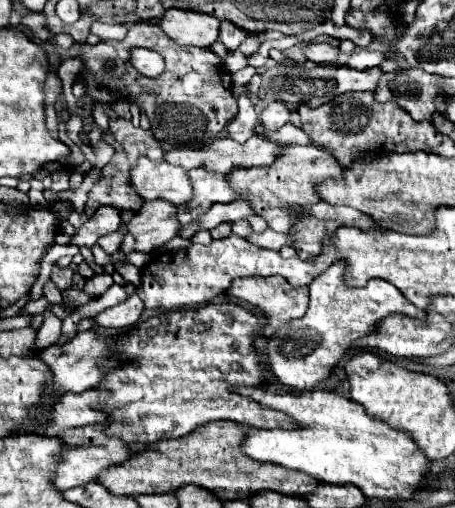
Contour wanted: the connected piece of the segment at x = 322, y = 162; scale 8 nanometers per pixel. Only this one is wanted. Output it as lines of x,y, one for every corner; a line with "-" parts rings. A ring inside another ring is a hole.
285,145
283,153
279,153
279,157
271,165
233,169
227,175
227,181
241,195
241,199
245,199
251,205
251,209
267,221
269,229
279,231
279,233
289,233
297,217
305,217
305,215
293,215
287,207
291,203
299,203
299,205
317,203
321,197
315,185
325,179
341,179
341,177
343,177
343,169
337,165
331,153
311,147
311,145
307,147

